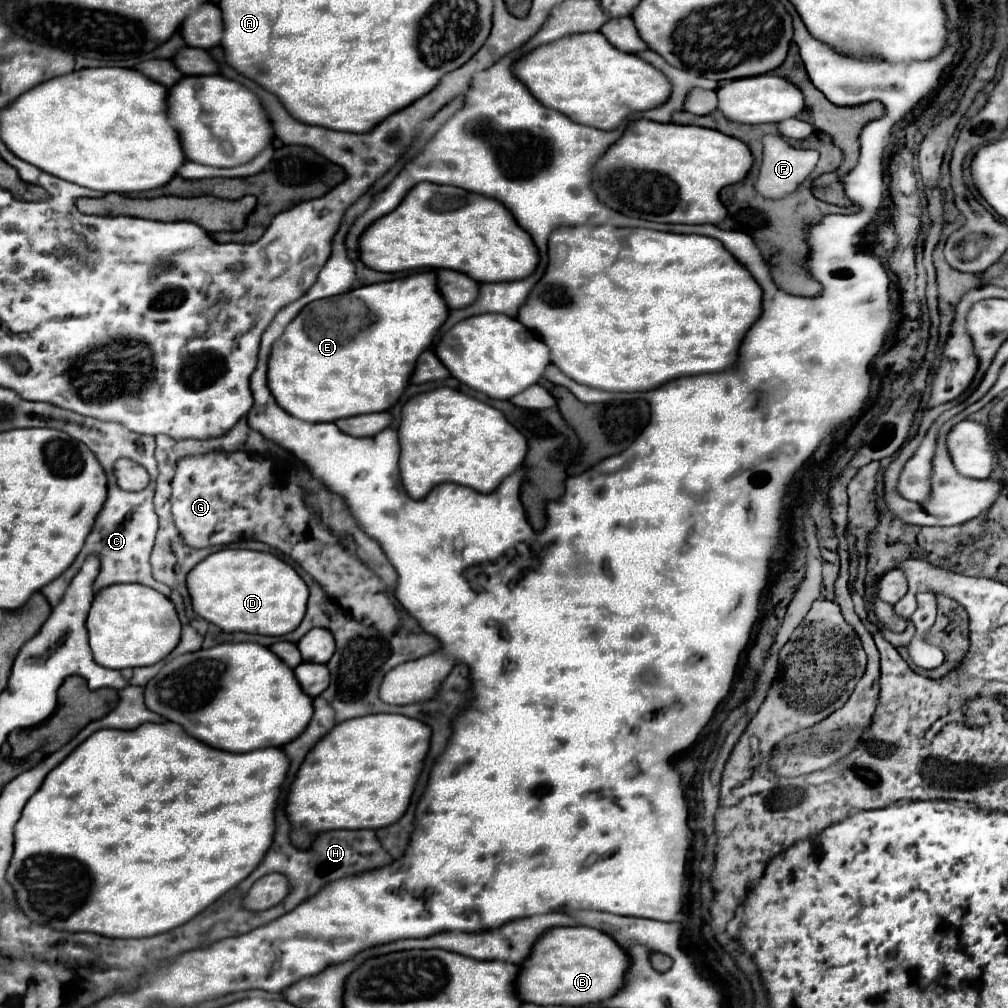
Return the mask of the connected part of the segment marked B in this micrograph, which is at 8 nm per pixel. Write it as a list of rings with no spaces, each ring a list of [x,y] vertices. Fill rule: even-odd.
[[[555,927],[543,933],[535,943],[535,953],[521,965],[519,975],[519,993],[523,993],[525,1003],[535,1005],[565,1005],[565,1007],[583,1007],[591,1003],[607,1001],[609,997],[617,995],[625,981],[627,969],[631,967],[629,953],[603,931],[595,931],[591,927]]]

